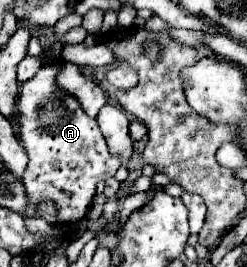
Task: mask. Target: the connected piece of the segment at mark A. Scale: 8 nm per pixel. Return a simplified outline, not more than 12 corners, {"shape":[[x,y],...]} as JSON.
{"shape":[[62,64],[20,82],[28,206],[50,198],[68,236],[122,164],[96,120],[58,88]]}

